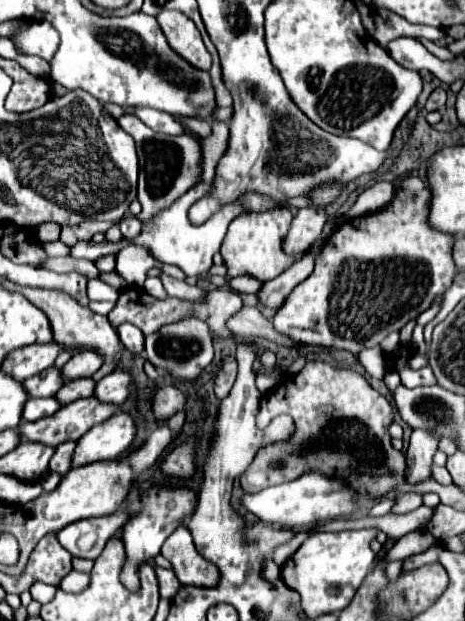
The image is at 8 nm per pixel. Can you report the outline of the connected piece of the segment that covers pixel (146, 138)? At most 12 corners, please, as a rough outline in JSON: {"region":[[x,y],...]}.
{"region":[[136,116],[118,124],[136,140],[142,224],[200,176],[192,134],[168,136]]}

